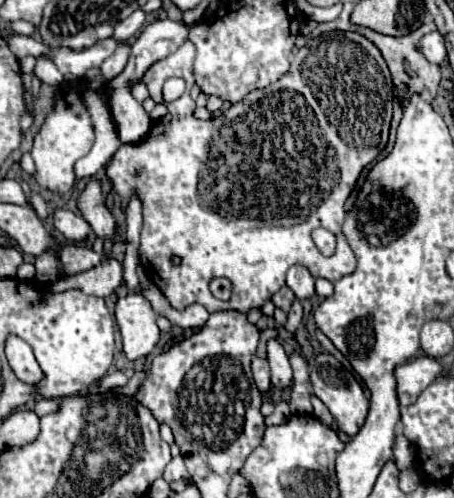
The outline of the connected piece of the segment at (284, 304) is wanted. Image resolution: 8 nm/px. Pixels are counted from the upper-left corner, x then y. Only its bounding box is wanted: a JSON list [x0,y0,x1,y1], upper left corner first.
[271,285,295,313]

